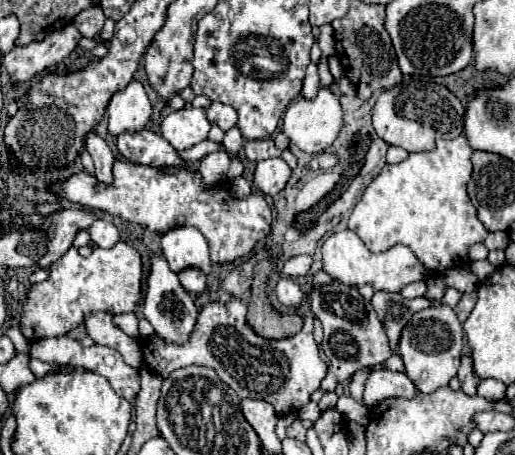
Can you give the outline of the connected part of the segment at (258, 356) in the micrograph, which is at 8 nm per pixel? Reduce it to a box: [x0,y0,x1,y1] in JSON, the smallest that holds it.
[113,297,327,415]

